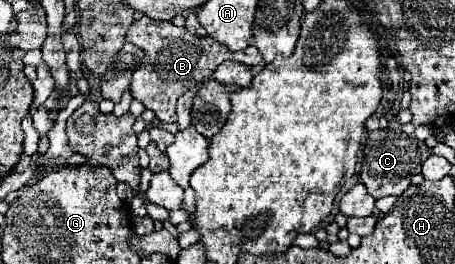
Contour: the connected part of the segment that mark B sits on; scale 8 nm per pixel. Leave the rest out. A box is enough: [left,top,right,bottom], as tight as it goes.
[127,16,261,122]

